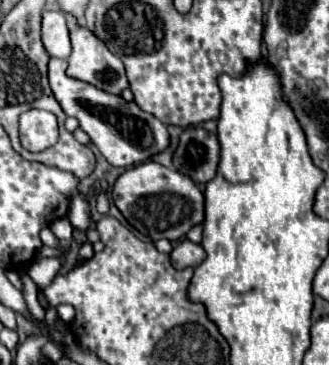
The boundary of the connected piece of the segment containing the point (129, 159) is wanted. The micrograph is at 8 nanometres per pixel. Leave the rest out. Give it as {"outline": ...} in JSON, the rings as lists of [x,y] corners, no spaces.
{"outline":[[[53,57],[49,61],[49,83],[61,109],[69,117],[75,117],[79,121],[81,129],[91,137],[93,145],[111,165],[129,167],[135,163],[143,163],[169,147],[167,127],[159,119],[155,119],[151,113],[141,111],[135,103],[127,103],[123,97],[101,93],[101,89],[93,85],[85,85],[83,81],[67,77],[65,59]]]}

